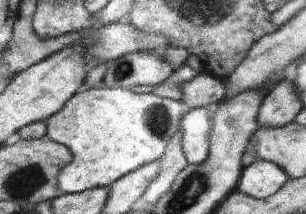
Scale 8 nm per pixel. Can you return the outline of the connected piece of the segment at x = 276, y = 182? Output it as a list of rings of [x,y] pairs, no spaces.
[[[256,160],[243,167],[237,189],[254,198],[266,198],[276,194],[290,177],[283,168],[267,160]]]

